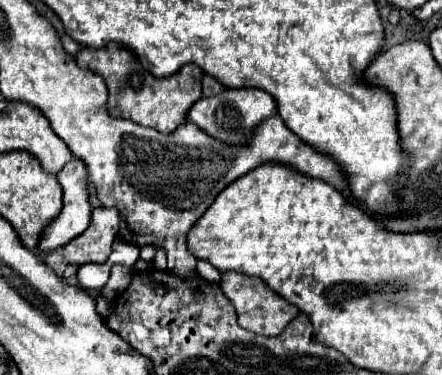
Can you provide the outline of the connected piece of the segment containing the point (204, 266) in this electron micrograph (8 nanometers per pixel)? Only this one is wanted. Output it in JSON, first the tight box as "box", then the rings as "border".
{"box":[198,261,220,283],"border":[[[198,261],[198,275],[210,283],[220,283],[220,271],[216,271],[208,261]]]}

